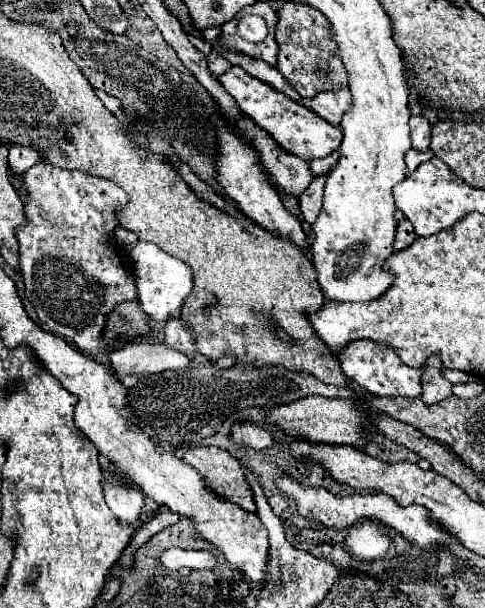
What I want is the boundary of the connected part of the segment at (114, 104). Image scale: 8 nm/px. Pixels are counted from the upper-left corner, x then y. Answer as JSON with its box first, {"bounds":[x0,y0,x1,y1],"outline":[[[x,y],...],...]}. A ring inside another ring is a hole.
{"bounds":[95,90,122,114],"outline":[[[96,90],[95,94],[97,94],[97,96],[99,96],[99,100],[105,104],[105,108],[113,114],[122,111],[121,102],[117,98],[110,96],[109,94],[105,94],[105,92],[101,90]]]}

